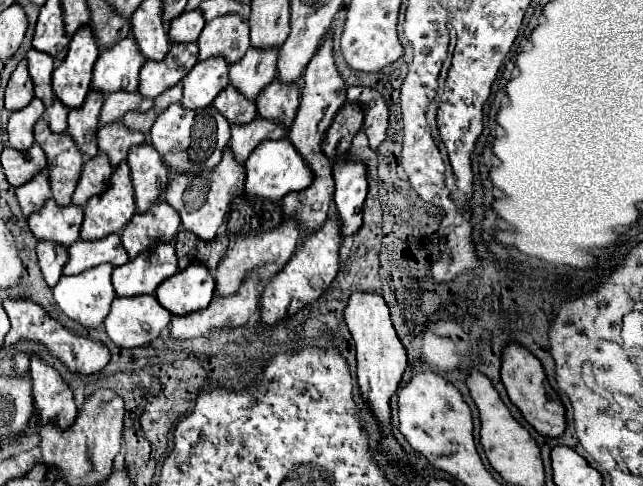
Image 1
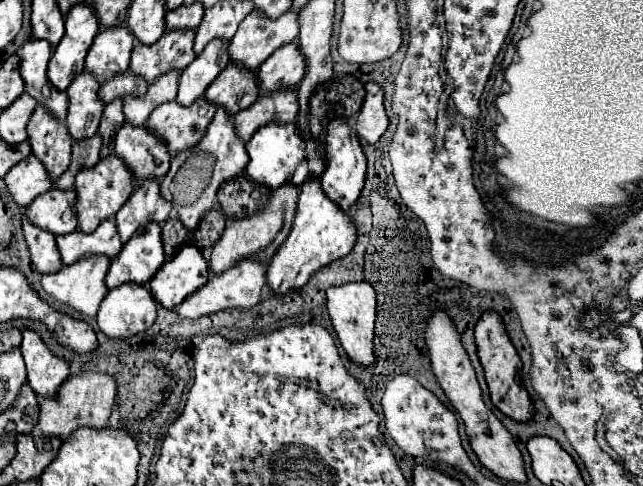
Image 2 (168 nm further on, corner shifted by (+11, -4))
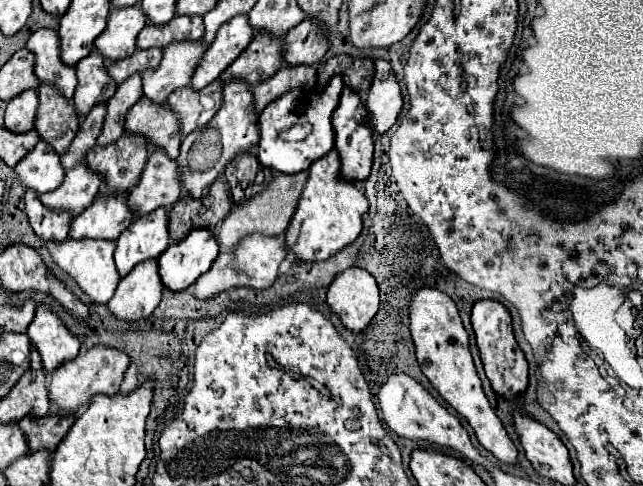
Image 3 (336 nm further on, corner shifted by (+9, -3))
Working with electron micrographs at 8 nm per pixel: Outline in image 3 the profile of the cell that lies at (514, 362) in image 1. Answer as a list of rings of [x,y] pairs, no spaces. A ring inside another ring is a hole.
[[[478,301],[472,307],[472,327],[476,333],[486,377],[490,379],[494,393],[510,401],[518,399],[528,387],[528,363],[514,339],[512,317],[508,309],[498,301]]]

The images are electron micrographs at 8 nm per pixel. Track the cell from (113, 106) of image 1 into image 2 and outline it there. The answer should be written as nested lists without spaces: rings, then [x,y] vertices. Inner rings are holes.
[[[124,72],[124,74],[116,74],[110,80],[106,80],[100,86],[100,98],[108,104],[114,98],[124,98],[128,94],[134,96],[144,96],[148,90],[148,82],[142,76],[136,76],[132,72]]]

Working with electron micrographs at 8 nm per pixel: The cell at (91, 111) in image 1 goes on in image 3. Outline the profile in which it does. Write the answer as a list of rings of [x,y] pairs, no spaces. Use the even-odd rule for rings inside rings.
[[[94,51],[76,65],[78,87],[74,93],[74,107],[80,117],[84,117],[94,105],[106,103],[114,91],[116,83],[108,77],[104,69],[104,59]]]

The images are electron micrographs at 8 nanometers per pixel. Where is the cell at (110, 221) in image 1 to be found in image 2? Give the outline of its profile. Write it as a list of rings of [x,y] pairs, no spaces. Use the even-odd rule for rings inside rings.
[[[110,154],[108,158],[102,158],[96,166],[92,168],[80,168],[76,176],[76,192],[78,192],[78,202],[76,202],[76,214],[78,214],[78,228],[82,232],[94,232],[96,226],[114,216],[120,206],[130,198],[134,190],[134,174],[132,170],[124,164],[122,158],[116,154]]]

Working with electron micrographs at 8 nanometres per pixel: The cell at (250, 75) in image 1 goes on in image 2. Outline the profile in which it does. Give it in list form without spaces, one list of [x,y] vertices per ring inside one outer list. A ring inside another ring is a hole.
[[[252,10],[238,26],[230,42],[230,58],[256,70],[280,46],[298,36],[296,12],[282,14],[280,18],[264,18],[260,10]]]

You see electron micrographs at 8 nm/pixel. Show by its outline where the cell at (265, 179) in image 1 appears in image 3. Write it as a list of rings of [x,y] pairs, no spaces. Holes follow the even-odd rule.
[[[332,77],[324,89],[324,93],[316,93],[314,89],[308,91],[288,91],[282,97],[278,97],[272,105],[268,105],[258,119],[258,127],[260,127],[260,143],[258,143],[258,161],[268,167],[274,169],[278,173],[300,173],[306,171],[314,161],[318,161],[320,157],[324,157],[326,153],[330,153],[334,149],[334,127],[332,127],[332,111],[336,109],[338,101],[340,101],[340,93],[342,93],[344,85],[342,85],[342,77]],[[296,123],[310,123],[312,131],[306,135],[306,139],[302,141],[282,141],[278,137],[280,131],[296,125]]]

